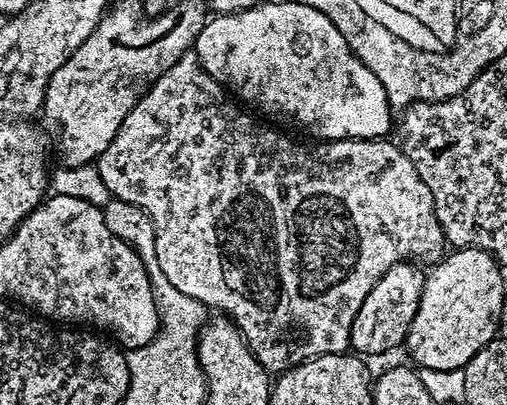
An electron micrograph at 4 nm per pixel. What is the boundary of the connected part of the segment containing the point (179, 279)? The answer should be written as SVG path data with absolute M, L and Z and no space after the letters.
M194 52L185 54L169 71L165 71L157 80L150 82L146 93L125 115L125 123L121 123L121 131L105 147L97 162L101 171L101 179L105 179L105 187L109 187L112 198L125 203L133 203L151 216L155 223L157 239L157 263L161 263L161 271L165 271L165 279L181 291L181 295L189 295L197 299L208 310L218 311L234 321L235 326L243 332L247 346L253 351L255 358L268 374L278 375L295 365L305 363L314 357L330 353L348 352L351 343L353 319L357 319L357 311L361 311L361 303L365 303L365 295L373 291L373 287L389 271L400 263L435 263L444 256L445 238L443 228L437 219L437 211L433 203L433 191L425 187L425 179L417 175L417 167L403 154L402 148L391 139L374 141L319 141L315 145L302 145L275 129L270 129L262 120L254 121L246 108L240 107L229 96L222 85L218 85L201 67Z

